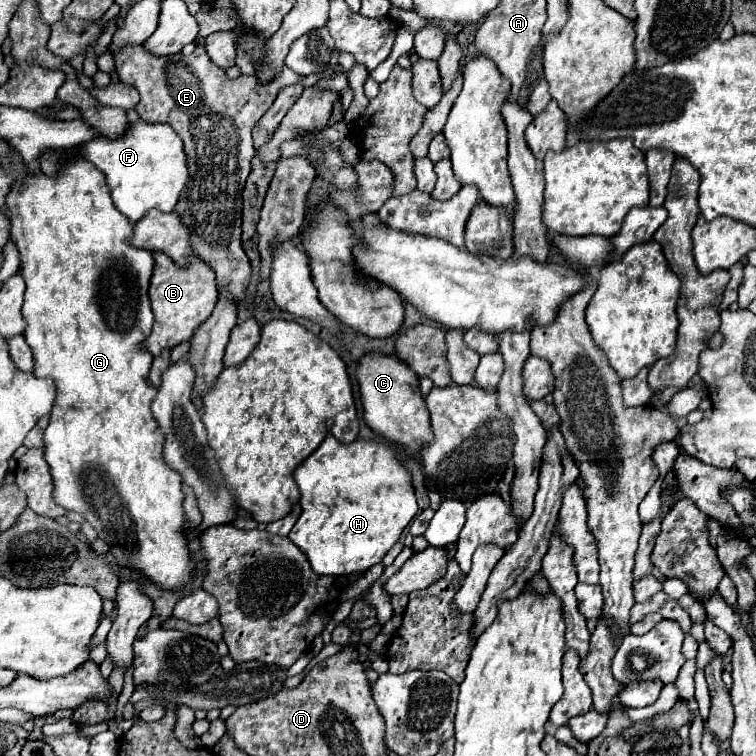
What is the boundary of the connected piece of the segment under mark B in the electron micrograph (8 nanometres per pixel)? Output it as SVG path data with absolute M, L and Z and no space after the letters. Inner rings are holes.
M153 253L153 259L155 267L149 285L149 299L155 315L155 325L145 341L145 347L151 355L159 355L159 351L163 351L165 347L171 349L181 341L191 339L195 329L209 319L217 303L217 285L215 285L215 273L199 257L191 257L187 267L177 265L165 253Z

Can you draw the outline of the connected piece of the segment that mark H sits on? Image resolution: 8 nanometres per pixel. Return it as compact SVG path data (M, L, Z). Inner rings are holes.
M327 435L317 451L295 469L295 481L301 491L301 515L289 533L289 539L303 549L311 569L319 575L363 573L383 561L387 551L399 541L403 529L417 515L417 501L411 485L411 473L397 459L395 449L385 441L355 439L351 445L339 443Z

